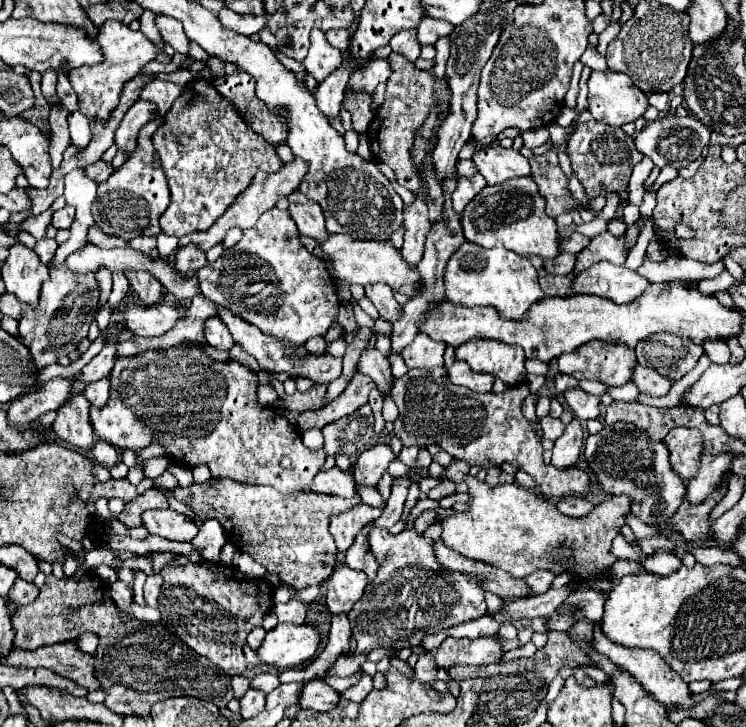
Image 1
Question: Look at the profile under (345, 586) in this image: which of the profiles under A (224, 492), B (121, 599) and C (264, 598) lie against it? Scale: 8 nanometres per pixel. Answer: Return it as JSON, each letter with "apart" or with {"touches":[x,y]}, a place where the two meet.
{"A":{"touches":[332,571]},"B":"apart","C":"apart"}

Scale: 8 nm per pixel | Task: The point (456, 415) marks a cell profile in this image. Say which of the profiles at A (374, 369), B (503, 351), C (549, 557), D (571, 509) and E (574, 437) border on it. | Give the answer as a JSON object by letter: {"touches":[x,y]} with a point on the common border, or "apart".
{"A":{"touches":[391,386]},"B":{"touches":[516,385]},"C":{"touches":[545,496]},"D":{"touches":[571,495]},"E":{"touches":[562,469]}}

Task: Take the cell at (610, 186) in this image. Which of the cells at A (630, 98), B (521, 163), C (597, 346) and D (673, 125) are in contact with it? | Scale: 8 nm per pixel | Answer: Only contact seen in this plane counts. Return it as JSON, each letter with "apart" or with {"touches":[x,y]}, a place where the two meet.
{"A":{"touches":[601,121]},"B":"apart","C":"apart","D":{"touches":[636,147]}}

